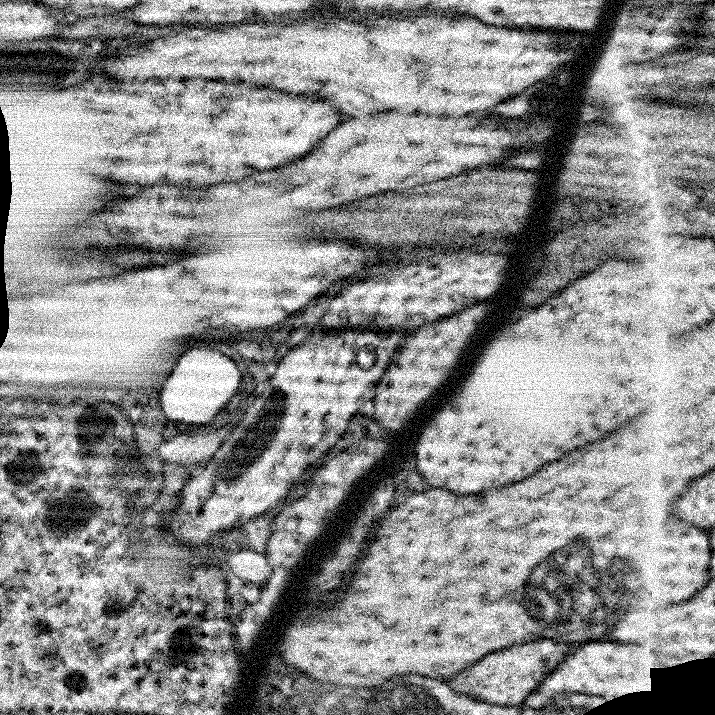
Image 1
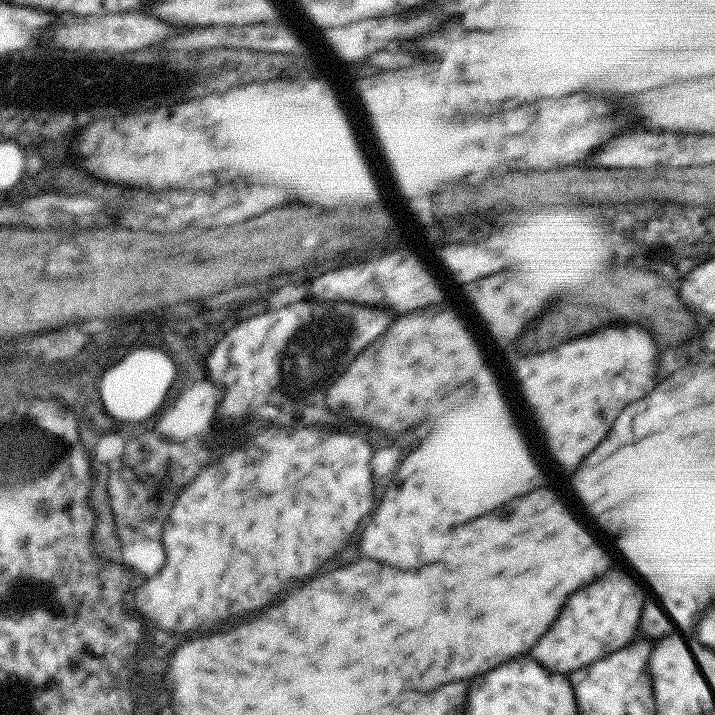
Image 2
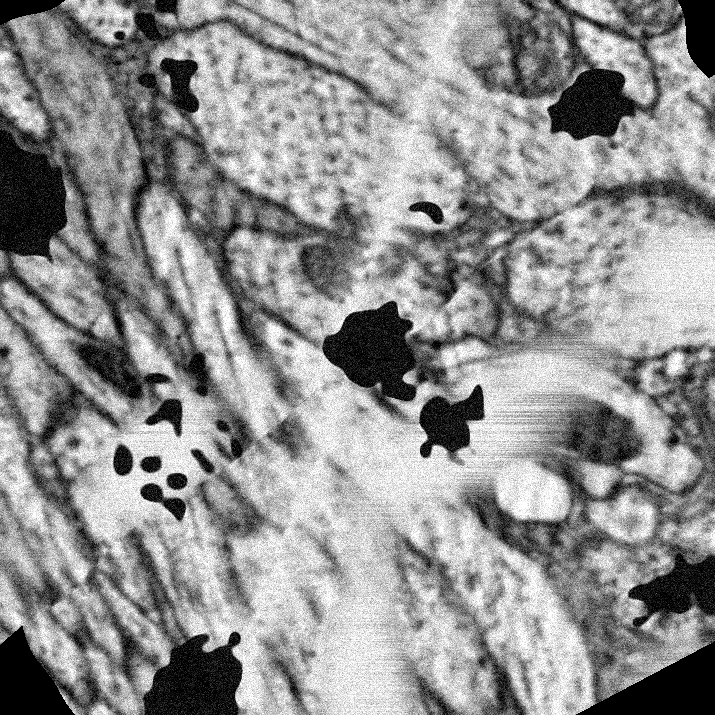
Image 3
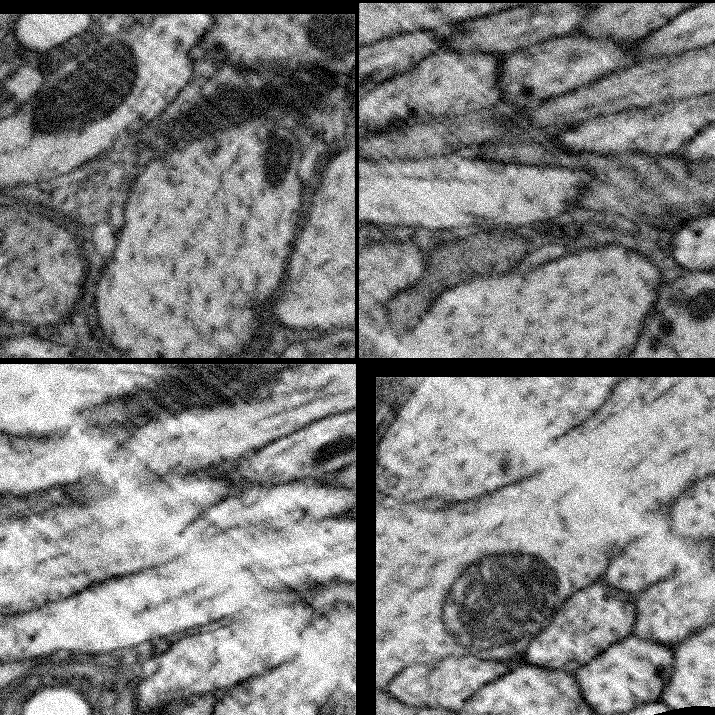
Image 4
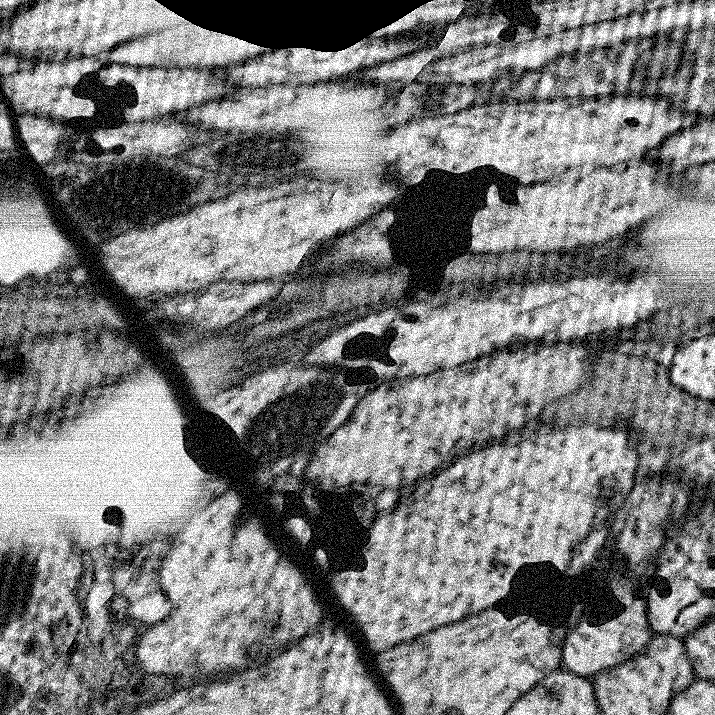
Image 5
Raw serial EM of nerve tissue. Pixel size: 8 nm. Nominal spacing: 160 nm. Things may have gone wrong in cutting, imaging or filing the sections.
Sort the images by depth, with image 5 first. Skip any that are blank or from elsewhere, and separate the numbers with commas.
5, 2, 1, 3, 4

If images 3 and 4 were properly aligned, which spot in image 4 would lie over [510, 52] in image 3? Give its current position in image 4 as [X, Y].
[487, 595]

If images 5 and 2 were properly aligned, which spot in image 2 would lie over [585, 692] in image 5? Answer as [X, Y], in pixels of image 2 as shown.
[622, 583]

